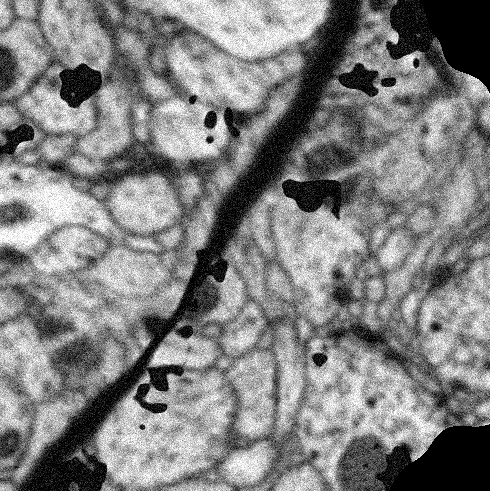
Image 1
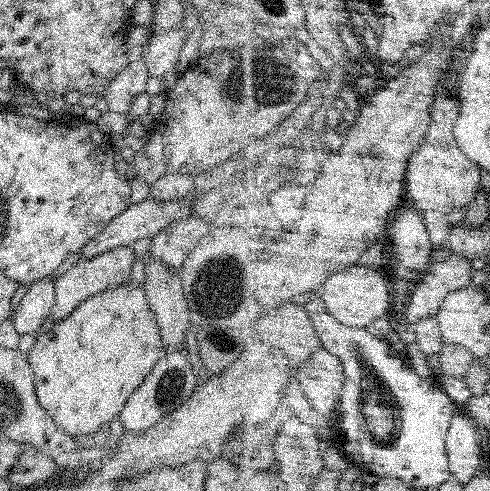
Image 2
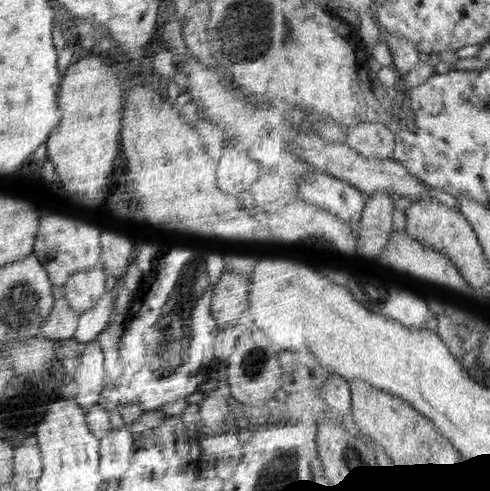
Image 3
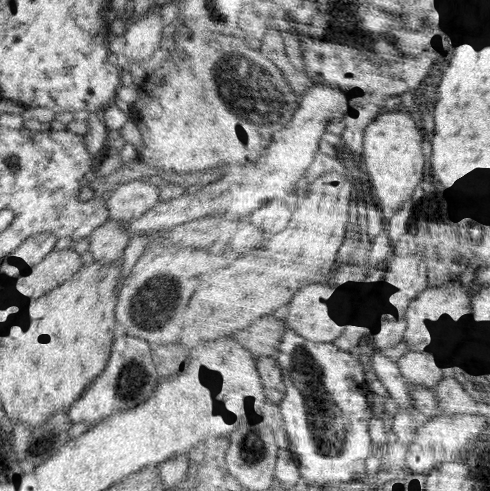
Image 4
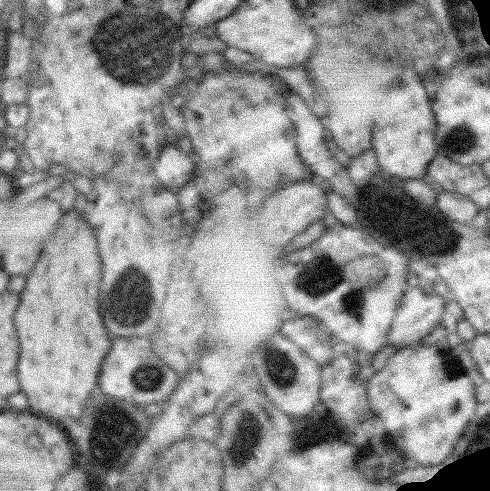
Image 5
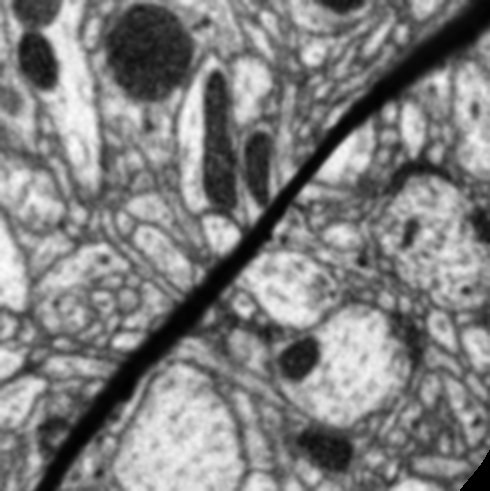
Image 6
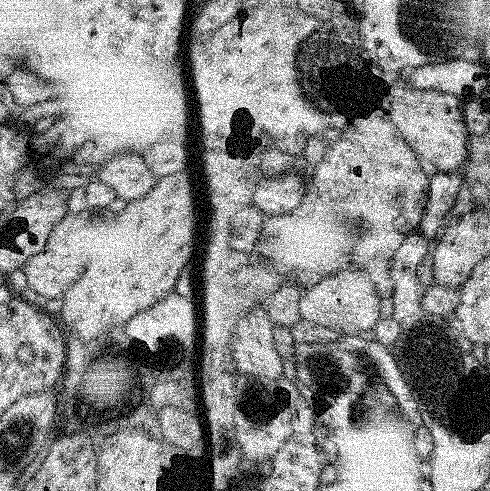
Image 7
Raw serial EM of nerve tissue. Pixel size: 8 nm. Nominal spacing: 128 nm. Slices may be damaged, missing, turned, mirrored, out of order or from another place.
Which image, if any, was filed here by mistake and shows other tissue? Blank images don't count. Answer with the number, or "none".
6

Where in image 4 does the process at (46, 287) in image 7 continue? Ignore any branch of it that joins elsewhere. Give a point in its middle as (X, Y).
(56, 268)

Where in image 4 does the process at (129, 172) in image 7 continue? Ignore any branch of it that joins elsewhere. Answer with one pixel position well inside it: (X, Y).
(110, 242)

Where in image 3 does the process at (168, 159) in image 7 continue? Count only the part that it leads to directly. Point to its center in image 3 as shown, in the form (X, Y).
(370, 140)

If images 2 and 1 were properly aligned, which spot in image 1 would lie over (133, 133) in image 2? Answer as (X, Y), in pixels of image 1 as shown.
(355, 304)

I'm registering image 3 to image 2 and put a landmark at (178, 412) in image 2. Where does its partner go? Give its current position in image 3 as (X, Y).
(373, 324)

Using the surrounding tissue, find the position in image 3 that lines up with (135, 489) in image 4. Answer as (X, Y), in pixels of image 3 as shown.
(374, 402)

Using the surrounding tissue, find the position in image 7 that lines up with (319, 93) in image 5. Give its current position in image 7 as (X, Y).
(447, 214)

